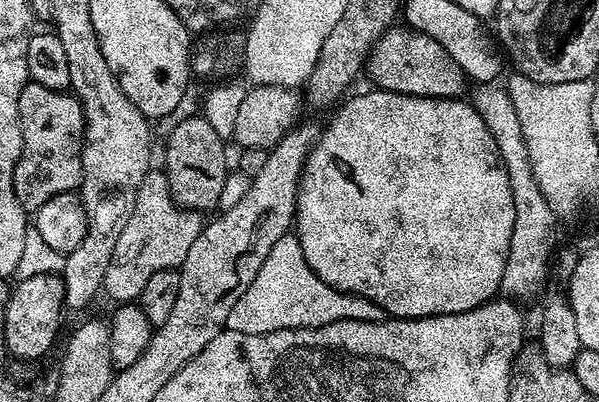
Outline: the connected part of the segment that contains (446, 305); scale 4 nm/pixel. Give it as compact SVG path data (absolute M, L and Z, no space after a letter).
M378 87L370 91L372 93L363 93L360 97L348 96L334 110L335 118L324 133L322 130L318 134L315 148L307 156L299 177L293 233L301 243L305 263L309 263L311 270L329 283L329 287L340 289L342 293L354 293L356 297L368 297L383 309L384 314L395 319L449 315L484 305L499 293L505 259L509 255L509 239L513 235L513 191L509 191L509 175L497 151L497 143L493 143L493 135L489 135L489 127L485 127L485 119L477 115L474 105L467 99L401 95Z

